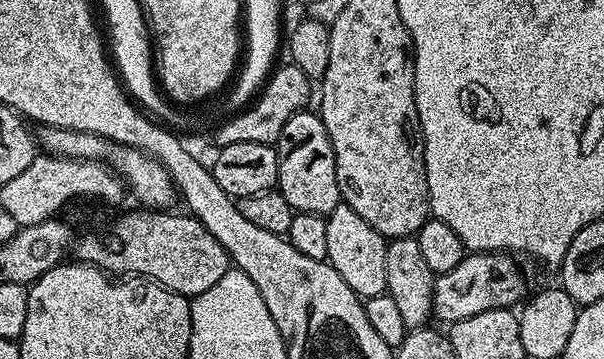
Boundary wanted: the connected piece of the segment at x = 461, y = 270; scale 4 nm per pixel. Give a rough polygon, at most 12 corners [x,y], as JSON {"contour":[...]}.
{"contour":[[468,252],[436,276],[444,323],[506,309],[528,290],[516,258]]}

